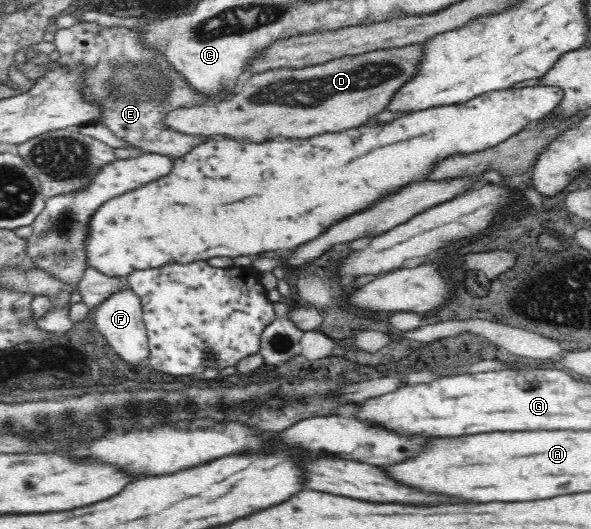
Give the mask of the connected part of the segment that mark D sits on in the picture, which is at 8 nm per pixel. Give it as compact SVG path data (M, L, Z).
M425 44L371 50L359 55L343 56L327 63L303 69L275 69L252 76L240 94L221 102L175 109L167 113L169 128L189 135L223 136L246 142L263 143L275 138L311 138L323 133L339 133L366 125L369 119L381 115L391 105L395 93L419 75L425 57Z

